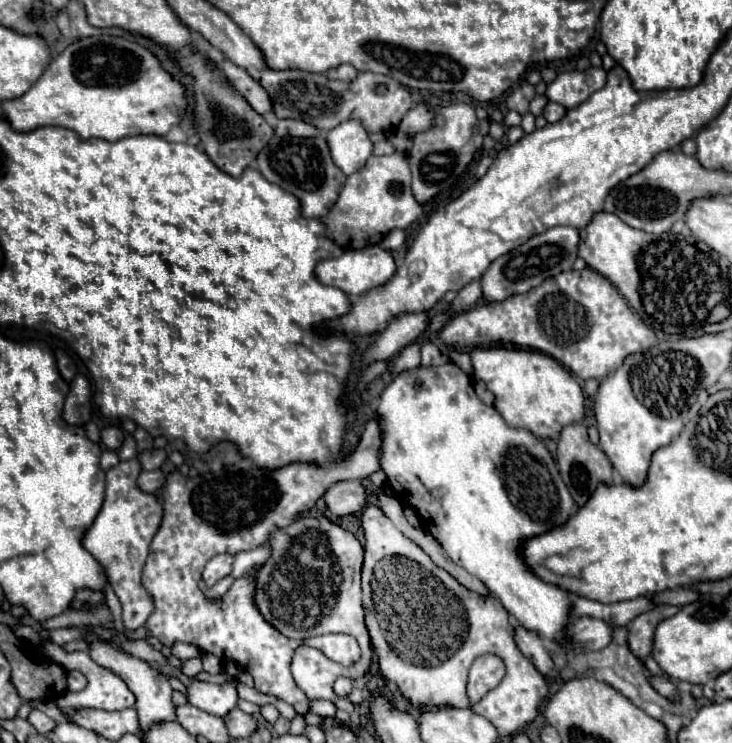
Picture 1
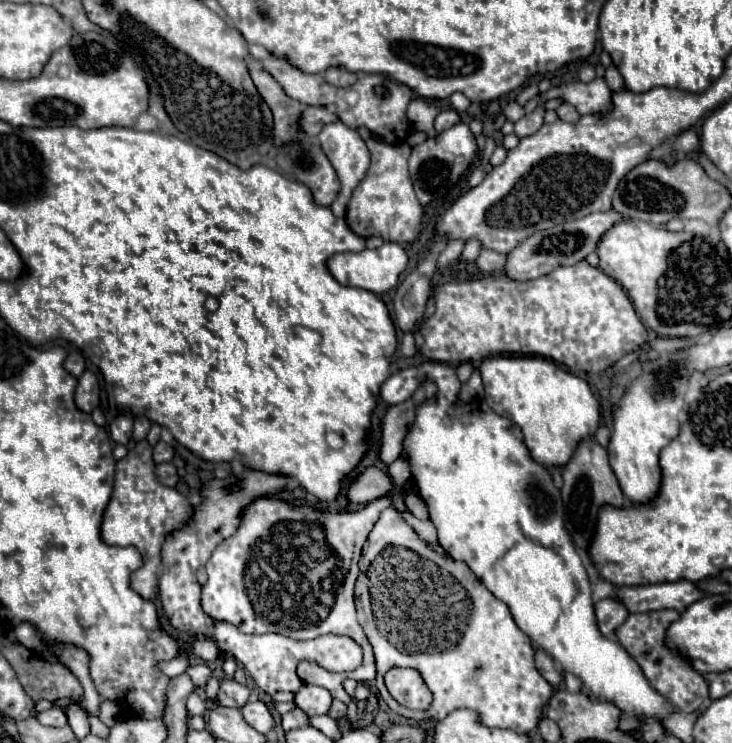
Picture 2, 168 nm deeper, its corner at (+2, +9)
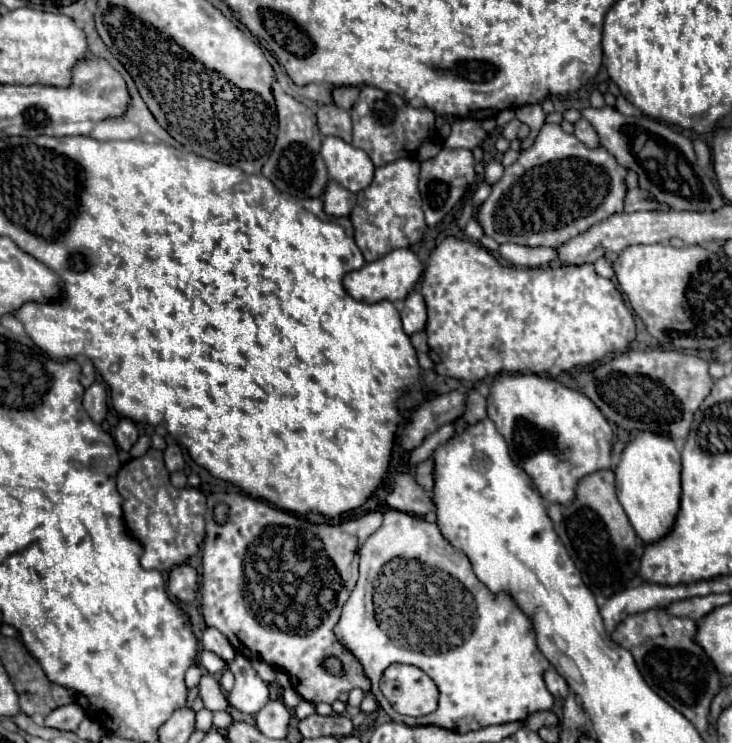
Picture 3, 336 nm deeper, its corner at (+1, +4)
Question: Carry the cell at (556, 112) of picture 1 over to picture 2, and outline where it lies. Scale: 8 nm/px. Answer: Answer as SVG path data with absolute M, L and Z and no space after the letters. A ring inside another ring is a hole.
M563 102L555 112L557 112L557 116L559 116L561 120L565 120L565 122L577 122L577 120L579 120L579 112L577 112L571 104L567 104L567 102Z

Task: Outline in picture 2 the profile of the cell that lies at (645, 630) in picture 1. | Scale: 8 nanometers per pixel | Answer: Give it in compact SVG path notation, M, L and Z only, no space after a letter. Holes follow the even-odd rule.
M657 610L657 612L643 612L643 614L629 614L627 620L615 630L619 644L629 652L629 656L641 666L645 678L649 684L673 706L677 706L683 712L695 712L703 704L703 700L709 696L707 682L701 678L699 672L695 672L687 658L675 656L675 652L667 650L663 638L667 626L679 618L679 612L675 610Z

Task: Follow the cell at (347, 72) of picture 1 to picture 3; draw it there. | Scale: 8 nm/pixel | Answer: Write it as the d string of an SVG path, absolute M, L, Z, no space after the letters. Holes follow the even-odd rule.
M336 87L332 91L332 97L334 97L334 103L340 107L340 109L346 109L350 111L354 101L358 99L358 87Z

